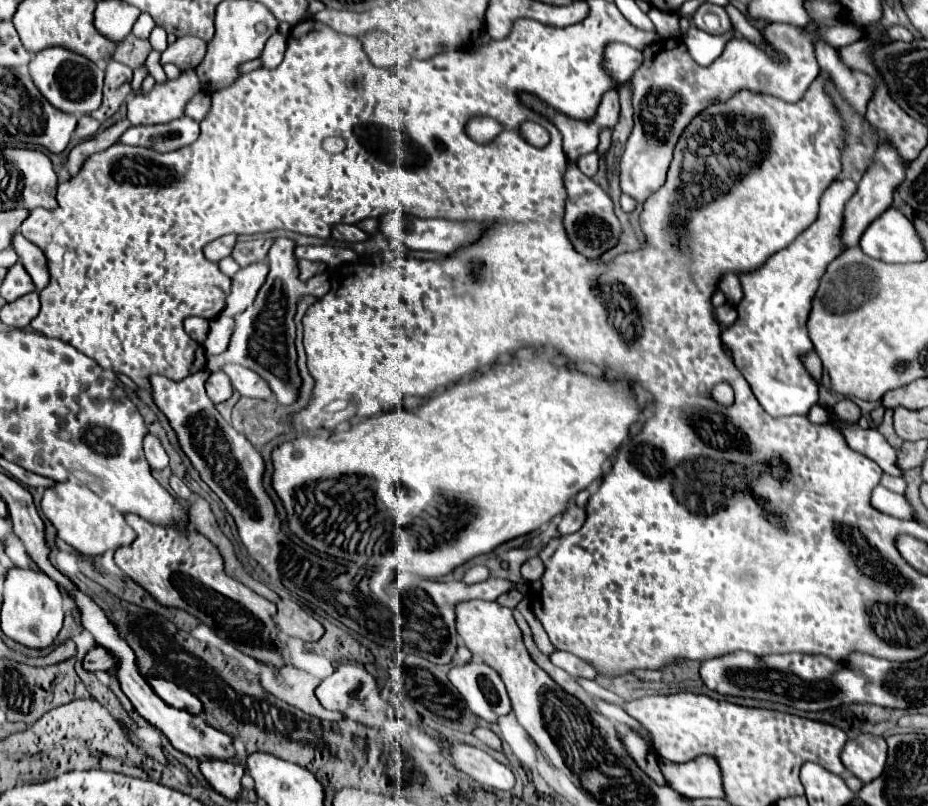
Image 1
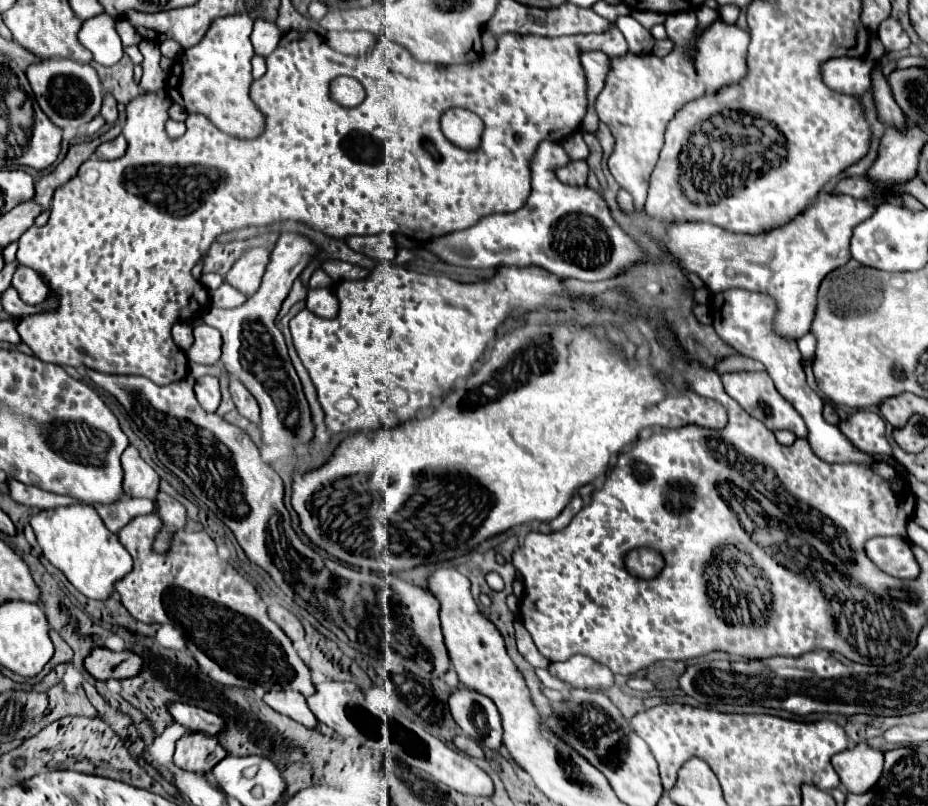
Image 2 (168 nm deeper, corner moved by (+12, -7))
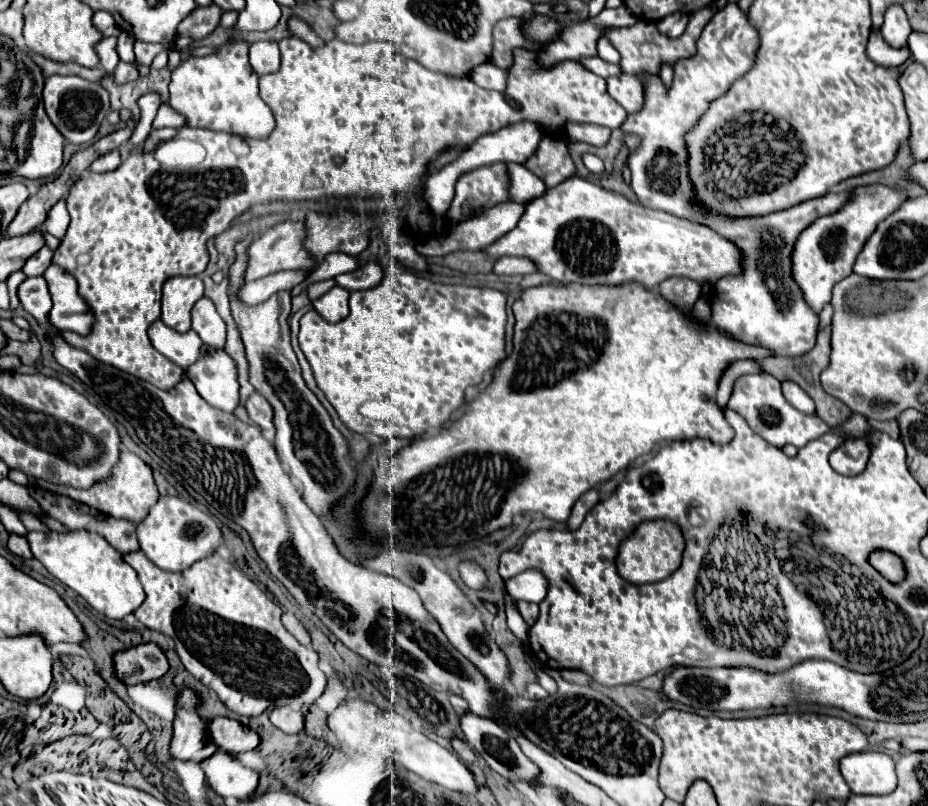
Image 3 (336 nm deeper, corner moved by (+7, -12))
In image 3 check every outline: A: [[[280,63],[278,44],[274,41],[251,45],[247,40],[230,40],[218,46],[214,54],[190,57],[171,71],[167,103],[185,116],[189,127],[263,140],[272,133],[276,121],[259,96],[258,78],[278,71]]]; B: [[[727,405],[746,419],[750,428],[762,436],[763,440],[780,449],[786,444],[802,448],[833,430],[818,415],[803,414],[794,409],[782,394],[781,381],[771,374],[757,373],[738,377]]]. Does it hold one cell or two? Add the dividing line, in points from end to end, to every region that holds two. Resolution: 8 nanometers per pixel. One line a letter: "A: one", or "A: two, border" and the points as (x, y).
A: two, border (251, 45), (248, 48), (248, 60), (253, 71), (258, 76)
B: one

